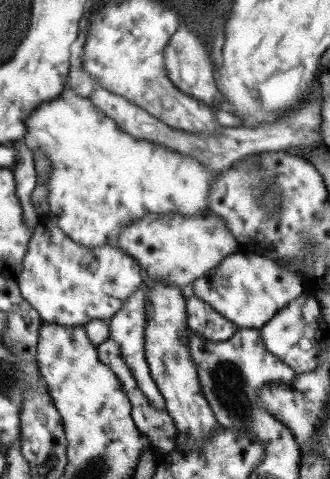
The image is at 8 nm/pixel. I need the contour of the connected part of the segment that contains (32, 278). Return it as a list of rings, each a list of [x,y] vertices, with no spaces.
[[[50,219],[36,224],[22,264],[21,273],[16,279],[21,297],[37,310],[42,321],[63,327],[83,327],[93,319],[109,321],[121,309],[123,302],[144,285],[145,271],[131,255],[111,243],[100,246],[81,245],[65,236]]]

